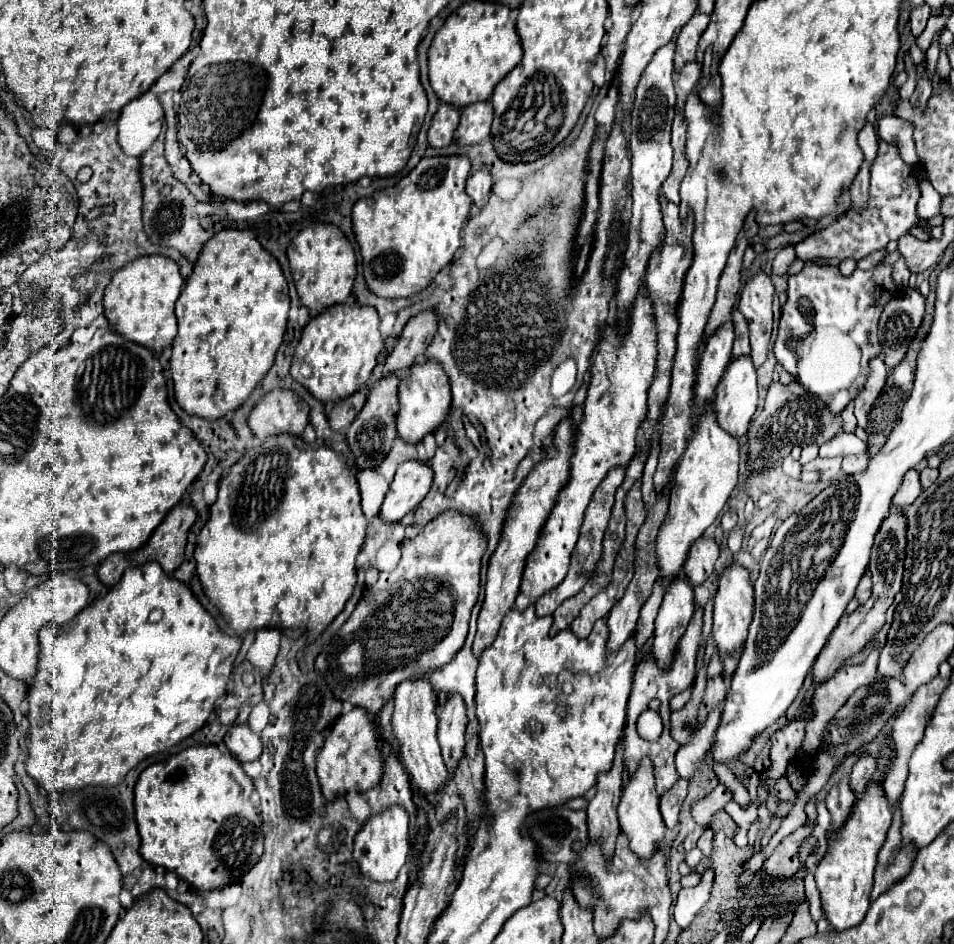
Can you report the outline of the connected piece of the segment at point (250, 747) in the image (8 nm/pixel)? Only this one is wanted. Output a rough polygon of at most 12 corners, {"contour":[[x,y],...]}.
{"contour":[[232,724],[224,744],[240,762],[262,754],[248,724]]}

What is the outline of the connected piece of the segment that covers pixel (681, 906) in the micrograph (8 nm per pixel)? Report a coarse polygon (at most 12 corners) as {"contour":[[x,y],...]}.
{"contour":[[706,868],[696,886],[678,892],[674,918],[688,928],[706,906],[714,872]]}

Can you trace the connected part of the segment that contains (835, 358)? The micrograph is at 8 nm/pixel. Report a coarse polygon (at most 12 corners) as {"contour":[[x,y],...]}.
{"contour":[[890,264],[788,278],[774,354],[832,416],[882,352]]}

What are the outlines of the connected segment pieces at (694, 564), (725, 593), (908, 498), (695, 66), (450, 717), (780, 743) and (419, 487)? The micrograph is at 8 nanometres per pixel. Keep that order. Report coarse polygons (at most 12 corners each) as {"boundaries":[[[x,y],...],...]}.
{"boundaries":[[[700,536],[688,550],[684,574],[692,586],[714,570],[720,544]],[[748,570],[718,580],[712,638],[722,656],[744,652],[754,610]],[[918,472],[904,474],[892,504],[898,508],[912,504],[922,492]],[[686,62],[674,76],[676,110],[684,108],[690,88],[700,80],[702,66]],[[450,694],[440,706],[438,742],[450,772],[464,756],[466,704]],[[792,720],[772,736],[772,768],[778,780],[804,740],[804,720]],[[408,460],[398,470],[380,516],[398,522],[432,486],[432,468]]]}

